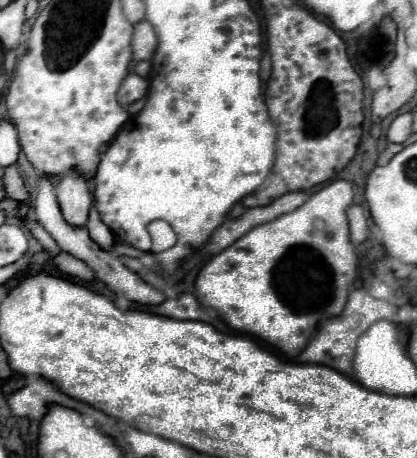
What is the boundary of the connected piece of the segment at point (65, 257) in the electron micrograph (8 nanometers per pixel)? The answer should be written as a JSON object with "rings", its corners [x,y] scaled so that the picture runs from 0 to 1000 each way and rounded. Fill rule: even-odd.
{"rings":[[[139,550],[134,559],[125,559],[125,576],[149,598],[163,598],[163,603],[182,603],[182,607],[197,607],[197,611],[225,611],[230,607],[225,590],[201,568],[187,568],[163,550]]]}

